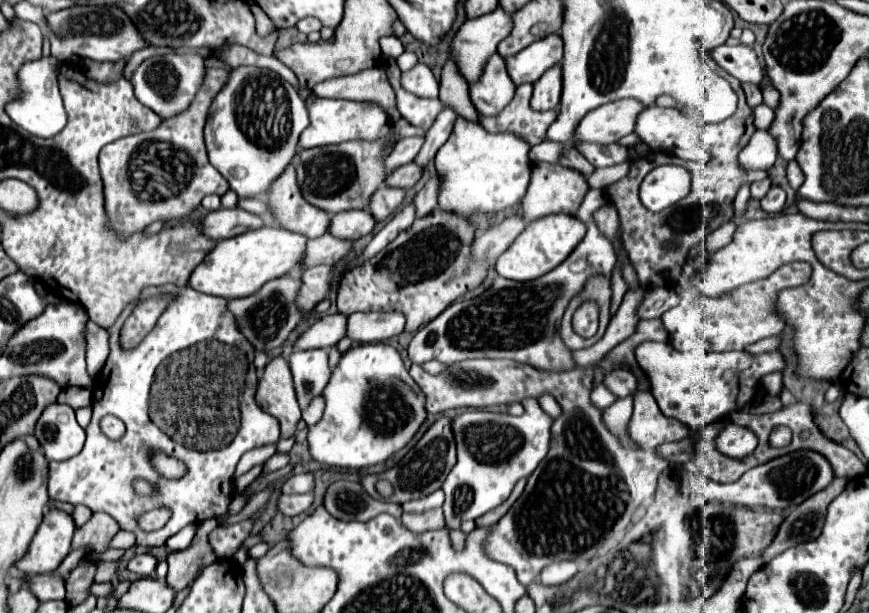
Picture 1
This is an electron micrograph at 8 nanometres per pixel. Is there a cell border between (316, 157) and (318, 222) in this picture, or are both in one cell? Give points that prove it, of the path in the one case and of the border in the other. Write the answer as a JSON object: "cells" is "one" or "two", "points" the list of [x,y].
{"cells":"two","points":[[295,161],[297,184],[300,188],[301,196],[310,205],[314,205],[314,207],[322,209],[322,211],[331,215]]}

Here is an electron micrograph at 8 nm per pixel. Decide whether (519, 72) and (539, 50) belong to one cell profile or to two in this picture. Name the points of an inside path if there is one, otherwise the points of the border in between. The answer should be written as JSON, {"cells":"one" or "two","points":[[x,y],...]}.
{"cells":"one","points":[[531,62]]}

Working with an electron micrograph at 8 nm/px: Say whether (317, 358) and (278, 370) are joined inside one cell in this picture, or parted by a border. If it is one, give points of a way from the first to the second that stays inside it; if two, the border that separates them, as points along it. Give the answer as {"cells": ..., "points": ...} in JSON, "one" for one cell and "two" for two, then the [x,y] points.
{"cells":"two","points":[[286,357],[289,363],[290,371],[292,372],[293,388],[296,392],[296,399],[298,400],[298,405],[301,407],[301,410]]}

